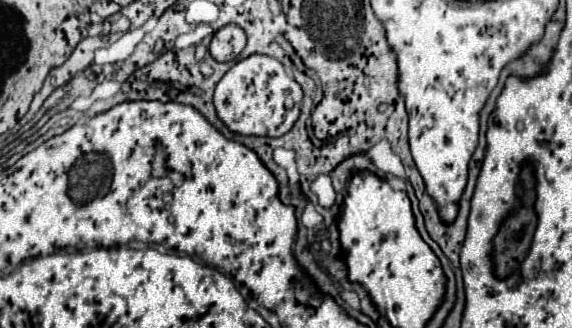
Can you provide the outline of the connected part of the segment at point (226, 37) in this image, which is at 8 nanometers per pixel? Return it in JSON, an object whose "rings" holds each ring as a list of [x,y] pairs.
{"rings":[[[237,25],[221,27],[209,45],[211,57],[218,62],[233,61],[245,47],[245,31]]]}

